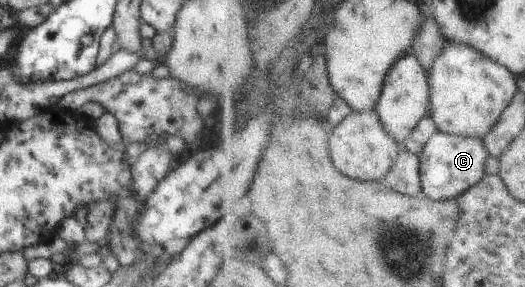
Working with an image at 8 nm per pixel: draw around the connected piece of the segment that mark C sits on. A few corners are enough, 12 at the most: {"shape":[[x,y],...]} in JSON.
{"shape":[[438,131],[423,194],[458,199],[487,175],[485,139]]}

